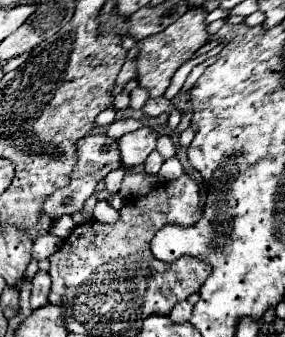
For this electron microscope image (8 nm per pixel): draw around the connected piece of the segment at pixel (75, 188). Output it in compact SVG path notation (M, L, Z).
M96 133L96 135L88 135L84 139L78 141L78 163L72 171L70 183L58 191L54 191L54 195L50 195L50 199L46 199L44 203L44 213L48 213L52 219L58 219L60 215L72 215L76 211L82 209L84 201L94 193L98 181L102 181L110 171L122 167L122 161L118 159L118 145L116 139L110 139L104 133Z

